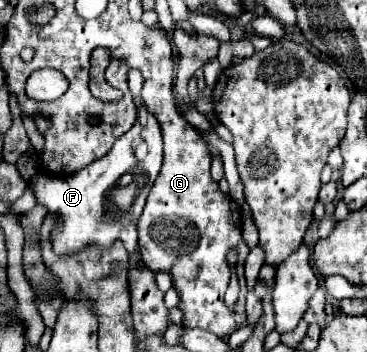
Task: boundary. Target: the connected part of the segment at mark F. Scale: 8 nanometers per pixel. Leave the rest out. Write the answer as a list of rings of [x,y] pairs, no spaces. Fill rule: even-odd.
[[[139,104],[137,122],[115,142],[105,158],[91,162],[87,168],[73,172],[71,176],[33,176],[31,184],[37,202],[61,218],[51,236],[53,250],[57,254],[71,254],[91,244],[109,248],[115,240],[121,240],[131,254],[137,248],[137,220],[161,170],[161,162],[163,140],[159,122]]]

